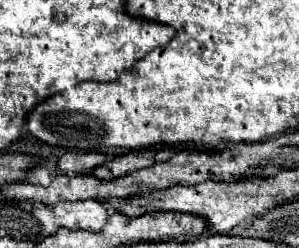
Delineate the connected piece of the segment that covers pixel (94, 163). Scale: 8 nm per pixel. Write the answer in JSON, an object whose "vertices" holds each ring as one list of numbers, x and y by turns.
{"vertices":[[75,151,59,159,59,169,67,175,85,175,106,162,107,155,99,151,87,151,86,153]]}

